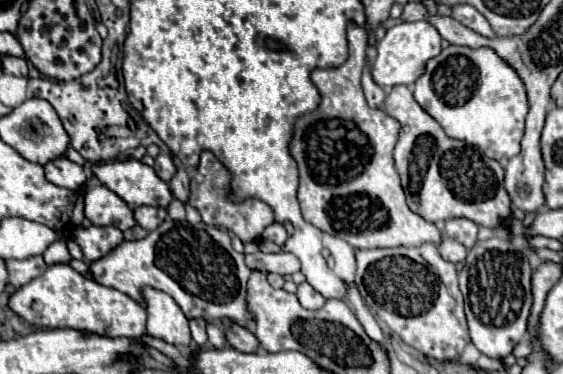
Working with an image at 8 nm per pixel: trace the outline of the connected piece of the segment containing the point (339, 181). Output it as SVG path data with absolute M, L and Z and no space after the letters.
M349 25L349 59L335 69L315 69L311 81L321 93L321 109L301 115L295 123L291 153L299 165L299 203L305 221L317 225L321 231L339 237L355 249L373 247L419 247L423 243L441 243L441 229L425 221L407 205L399 173L393 163L393 147L399 139L399 121L381 109L371 109L361 89L361 71L367 63L367 33L363 27Z

